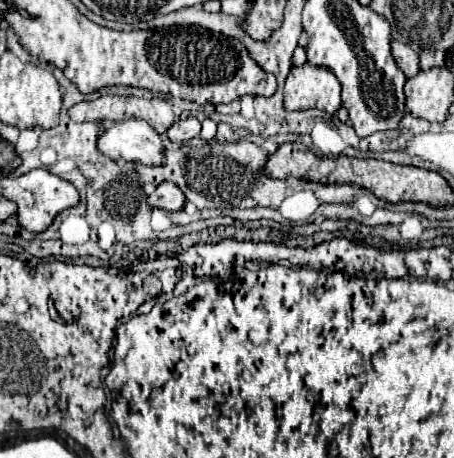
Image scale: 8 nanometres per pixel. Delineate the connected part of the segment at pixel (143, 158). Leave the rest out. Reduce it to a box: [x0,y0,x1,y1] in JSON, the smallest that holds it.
[99,120,165,166]

